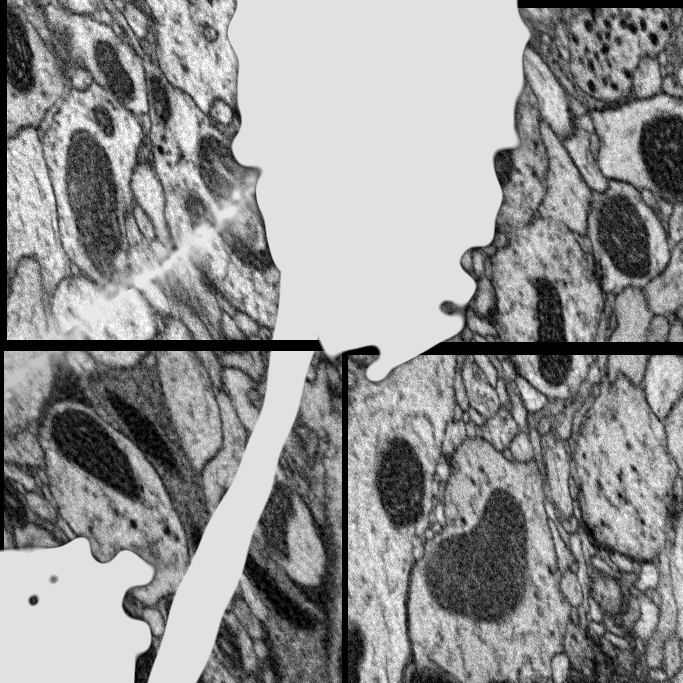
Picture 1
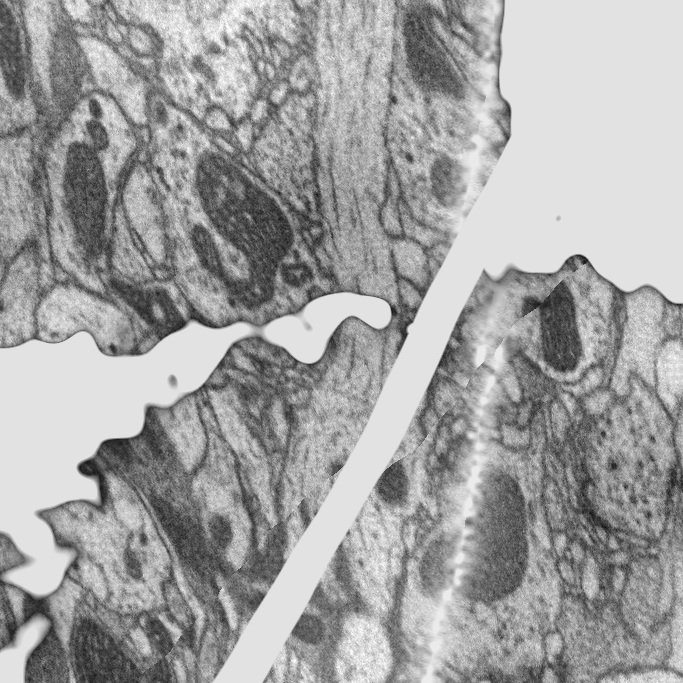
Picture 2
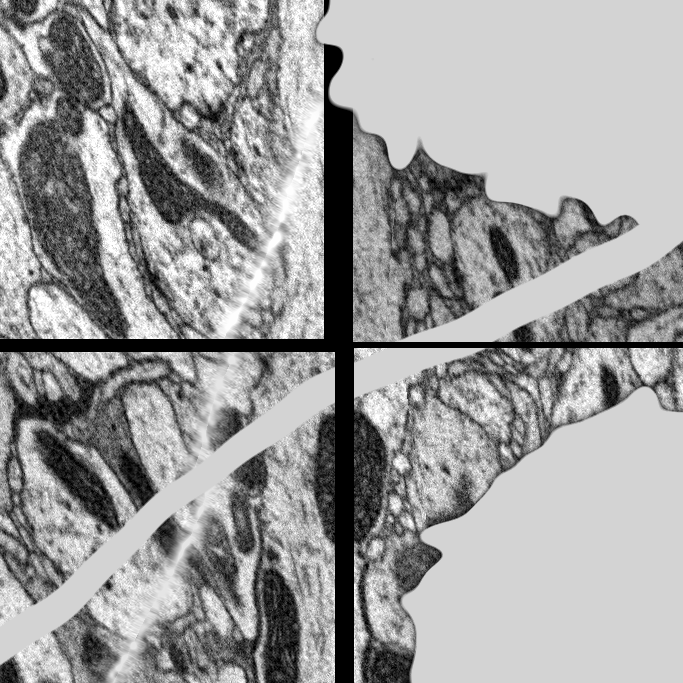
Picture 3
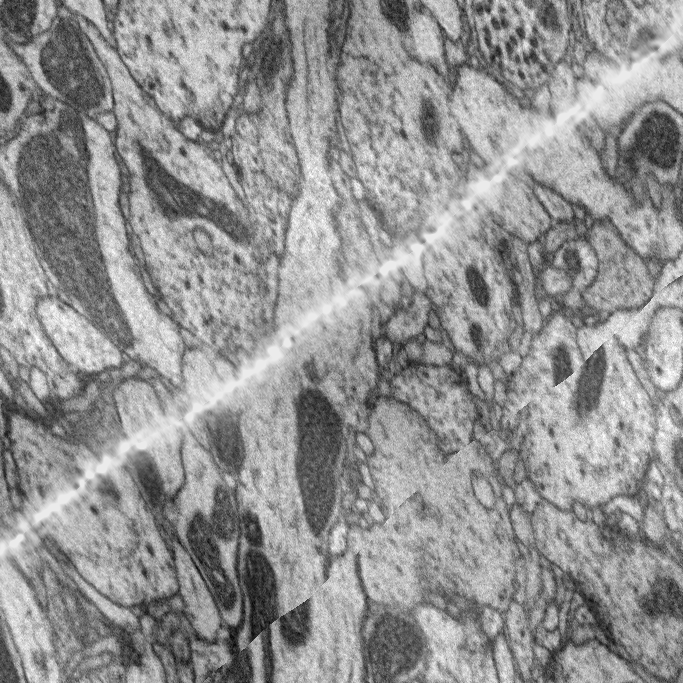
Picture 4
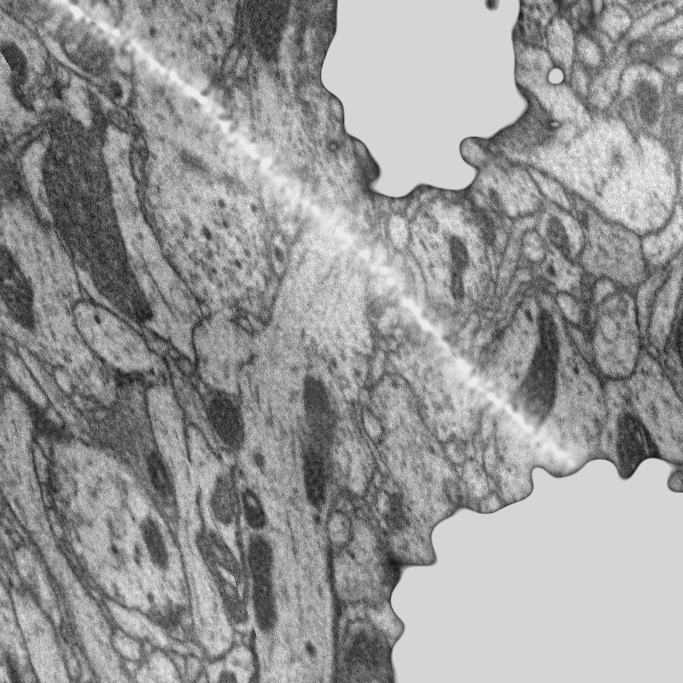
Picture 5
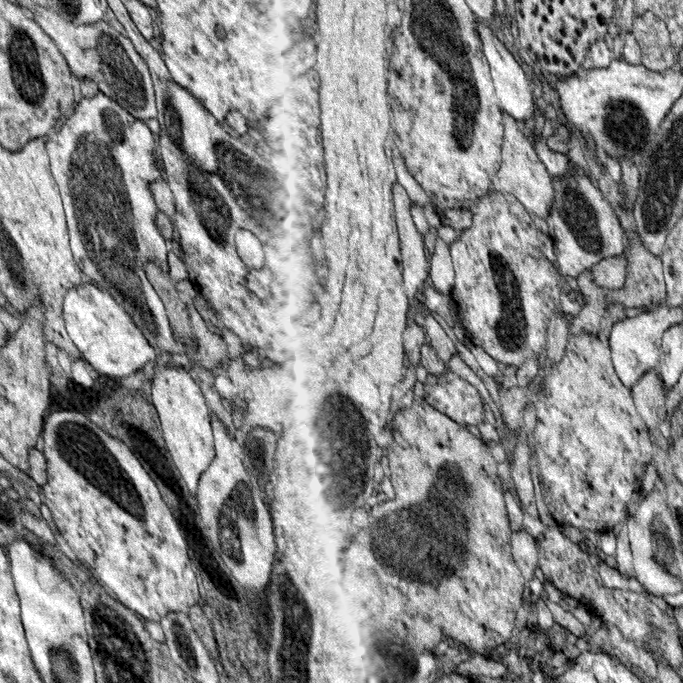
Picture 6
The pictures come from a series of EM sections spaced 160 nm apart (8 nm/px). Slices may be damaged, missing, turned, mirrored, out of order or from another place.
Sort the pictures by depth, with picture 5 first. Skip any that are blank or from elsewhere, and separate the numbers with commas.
5, 4, 3, 6, 1, 2

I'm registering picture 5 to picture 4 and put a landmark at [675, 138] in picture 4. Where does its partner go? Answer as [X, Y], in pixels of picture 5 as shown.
[668, 110]

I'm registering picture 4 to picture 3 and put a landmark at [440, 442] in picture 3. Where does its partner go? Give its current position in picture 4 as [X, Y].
[406, 452]

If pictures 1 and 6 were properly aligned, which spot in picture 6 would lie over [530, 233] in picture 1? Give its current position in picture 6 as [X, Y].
[495, 215]

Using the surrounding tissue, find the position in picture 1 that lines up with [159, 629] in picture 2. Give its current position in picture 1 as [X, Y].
[231, 632]

